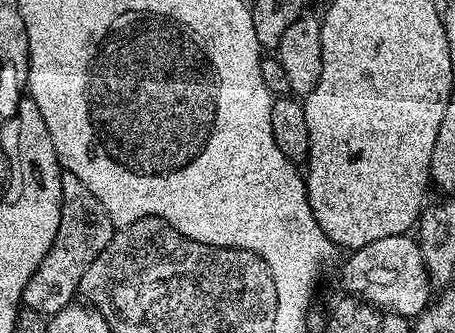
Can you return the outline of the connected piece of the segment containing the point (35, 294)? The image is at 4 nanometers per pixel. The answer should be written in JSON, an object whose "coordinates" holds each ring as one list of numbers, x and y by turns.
{"coordinates":[[64,171,61,174,62,181,62,205,60,206,60,220,58,221,58,233,54,237,54,245,50,245,50,253,42,257,42,265,34,269,34,277,26,281,26,289,22,300,24,307,34,309,46,317,57,315,62,309,66,309,69,303,77,298,82,273,90,269,94,257,110,245,114,234,114,224,102,209,102,201,74,177,74,173]]}

